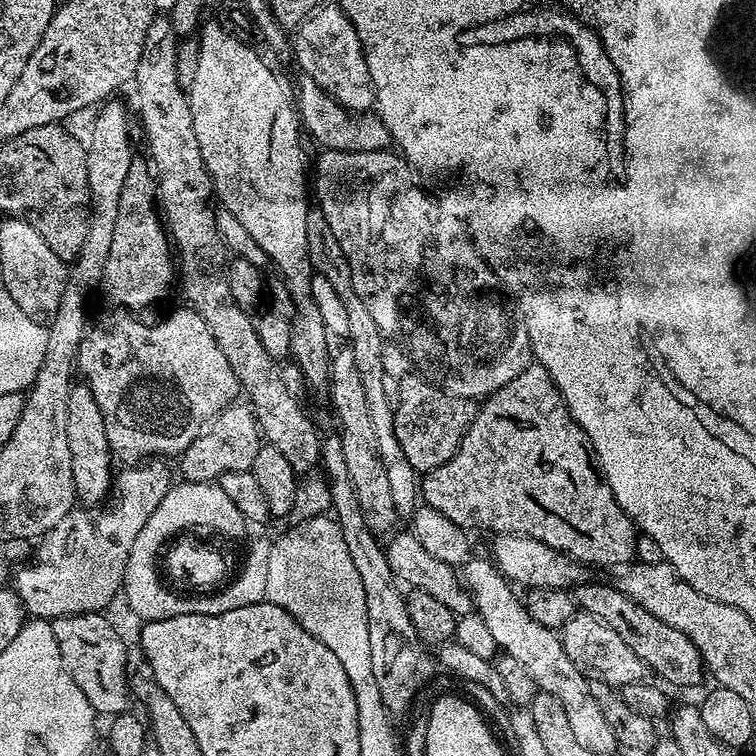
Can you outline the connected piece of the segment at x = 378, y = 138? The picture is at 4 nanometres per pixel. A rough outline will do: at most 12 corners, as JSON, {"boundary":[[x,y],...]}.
{"boundary":[[301,75],[299,121],[325,149],[382,152],[392,134],[375,111],[349,112]]}

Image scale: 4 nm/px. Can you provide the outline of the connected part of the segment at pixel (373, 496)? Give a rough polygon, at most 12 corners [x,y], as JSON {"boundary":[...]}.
{"boundary":[[348,346],[326,393],[358,506],[377,538],[397,527],[370,406]]}

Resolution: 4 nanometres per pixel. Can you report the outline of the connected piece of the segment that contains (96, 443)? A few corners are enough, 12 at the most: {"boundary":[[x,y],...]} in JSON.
{"boundary":[[70,390],[66,442],[77,501],[114,487],[112,447],[94,394]]}

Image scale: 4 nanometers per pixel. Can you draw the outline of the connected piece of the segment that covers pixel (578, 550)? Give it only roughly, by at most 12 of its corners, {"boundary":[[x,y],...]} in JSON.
{"boundary":[[541,364],[480,404],[427,507],[619,569],[636,525]]}

